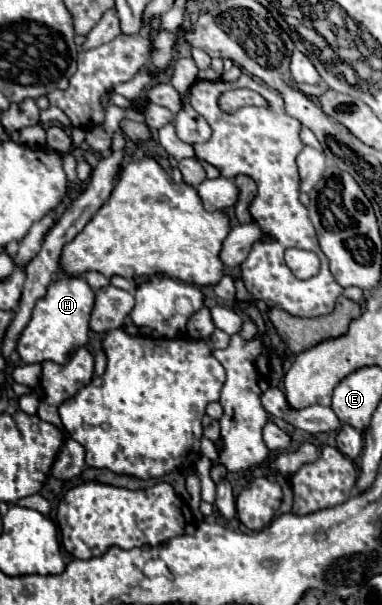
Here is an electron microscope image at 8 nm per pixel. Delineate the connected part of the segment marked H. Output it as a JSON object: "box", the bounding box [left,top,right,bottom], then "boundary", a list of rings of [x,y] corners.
{"box":[16,276,94,364],"boundary":[[[68,276],[54,280],[48,286],[46,296],[36,302],[30,322],[26,324],[26,328],[18,338],[16,352],[26,364],[44,360],[66,364],[70,356],[88,342],[88,320],[92,306],[94,306],[94,292],[82,276]]]}

